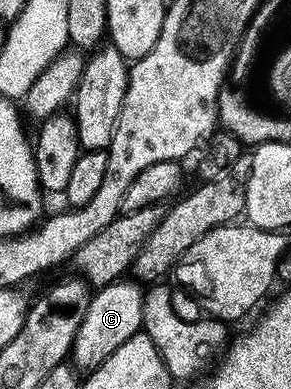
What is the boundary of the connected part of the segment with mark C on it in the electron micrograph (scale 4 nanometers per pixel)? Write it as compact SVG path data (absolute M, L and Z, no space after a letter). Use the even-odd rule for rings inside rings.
M119 281L109 283L107 287L97 288L93 292L86 316L74 338L72 363L79 372L89 373L99 367L128 337L142 331L142 298L144 291L137 282Z

